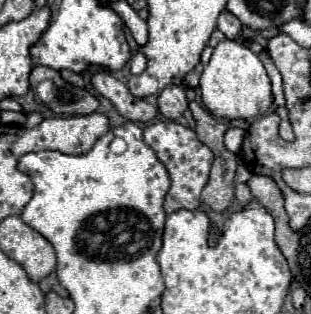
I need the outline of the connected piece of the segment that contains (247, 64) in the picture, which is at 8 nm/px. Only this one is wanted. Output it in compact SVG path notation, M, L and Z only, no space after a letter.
M228 38L214 48L208 66L204 66L204 72L200 76L200 94L202 94L202 104L210 114L222 116L228 120L234 120L234 118L248 120L248 118L260 116L274 102L270 78L262 62L258 60L258 56L242 42L228 40Z

